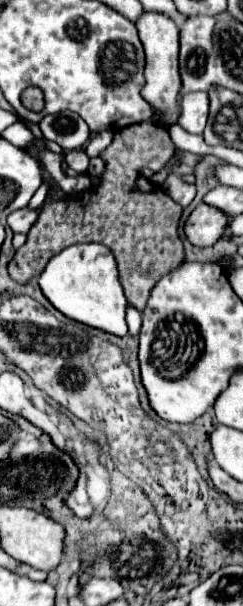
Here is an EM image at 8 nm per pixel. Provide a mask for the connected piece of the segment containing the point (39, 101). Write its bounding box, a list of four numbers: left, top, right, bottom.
[22,88,44,110]

